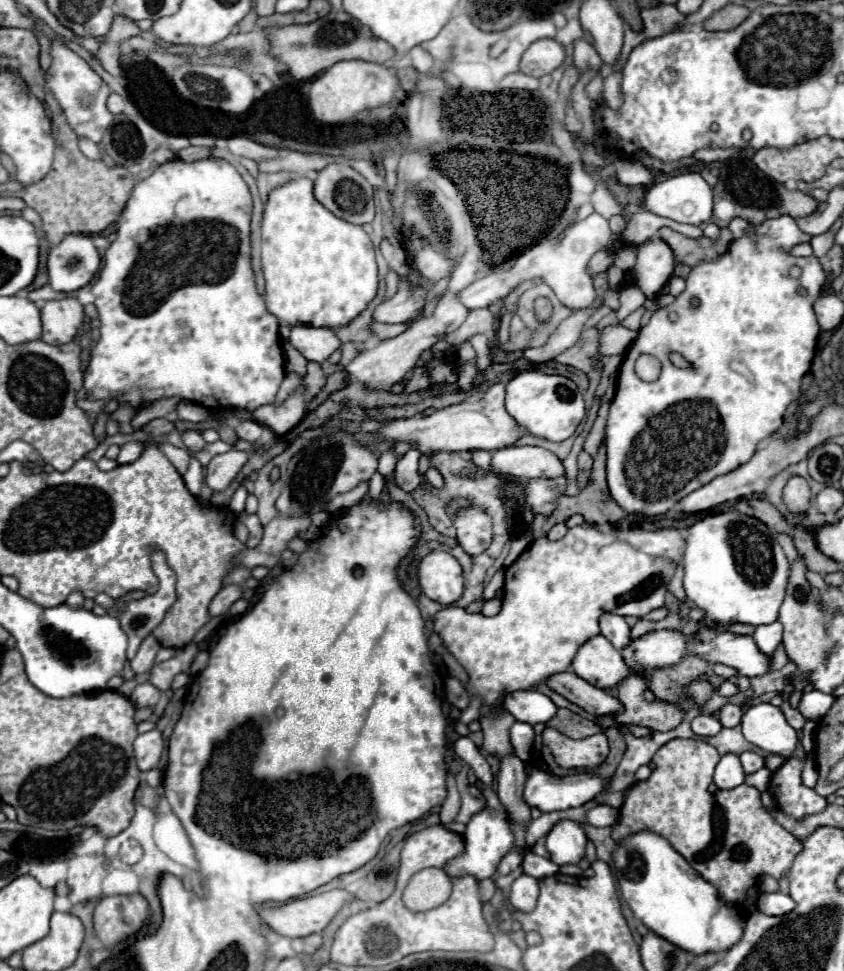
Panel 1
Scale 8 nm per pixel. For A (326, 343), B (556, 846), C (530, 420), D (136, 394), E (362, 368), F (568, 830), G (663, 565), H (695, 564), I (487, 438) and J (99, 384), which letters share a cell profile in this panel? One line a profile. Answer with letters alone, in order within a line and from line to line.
A
B F
C
D J
E
G
H
I

